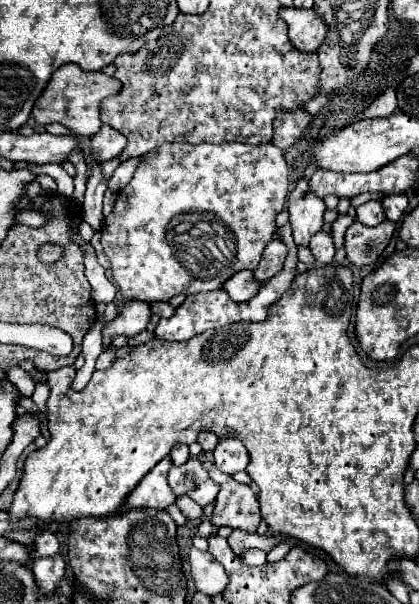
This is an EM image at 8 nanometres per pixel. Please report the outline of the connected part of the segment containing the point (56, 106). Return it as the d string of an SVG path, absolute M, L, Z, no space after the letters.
M67 63L51 75L51 81L43 89L43 95L37 99L33 107L33 117L39 125L47 123L61 123L69 127L79 137L91 137L101 129L99 119L99 105L105 97L113 97L121 93L121 81L115 77L109 77L105 73L87 73L75 63Z

